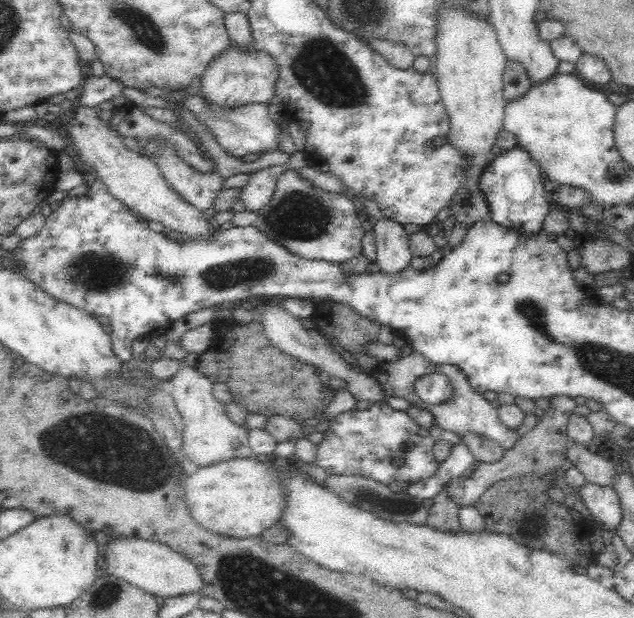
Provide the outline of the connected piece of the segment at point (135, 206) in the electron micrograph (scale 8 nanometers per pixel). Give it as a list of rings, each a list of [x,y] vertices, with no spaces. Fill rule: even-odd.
[[[78,105],[74,120],[67,130],[77,148],[78,162],[85,166],[85,169],[95,167],[95,173],[105,183],[109,194],[143,220],[159,221],[167,229],[191,236],[194,240],[221,232],[219,225],[210,224],[209,218],[205,217],[203,212],[185,202],[169,186],[159,167],[152,160],[141,156],[139,152],[127,149],[121,143],[121,138],[109,127],[109,123],[95,116],[93,108]]]

